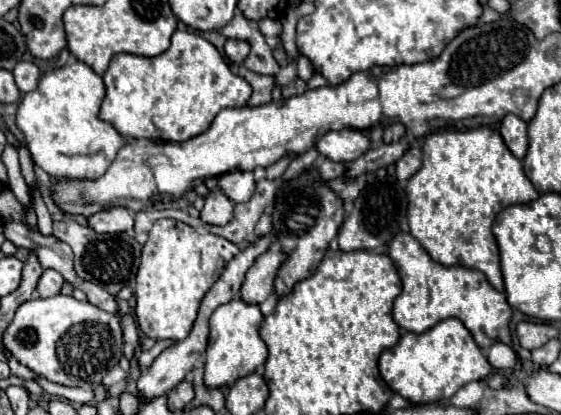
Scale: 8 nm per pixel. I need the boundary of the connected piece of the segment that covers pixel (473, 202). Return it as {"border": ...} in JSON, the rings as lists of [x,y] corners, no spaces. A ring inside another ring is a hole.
{"border":[[[491,127],[427,135],[423,155],[423,167],[407,183],[411,235],[437,263],[483,271],[487,281],[503,291],[499,249],[491,233],[493,219],[509,205],[529,203],[539,197],[523,173],[521,161],[505,147],[499,131]]]}

